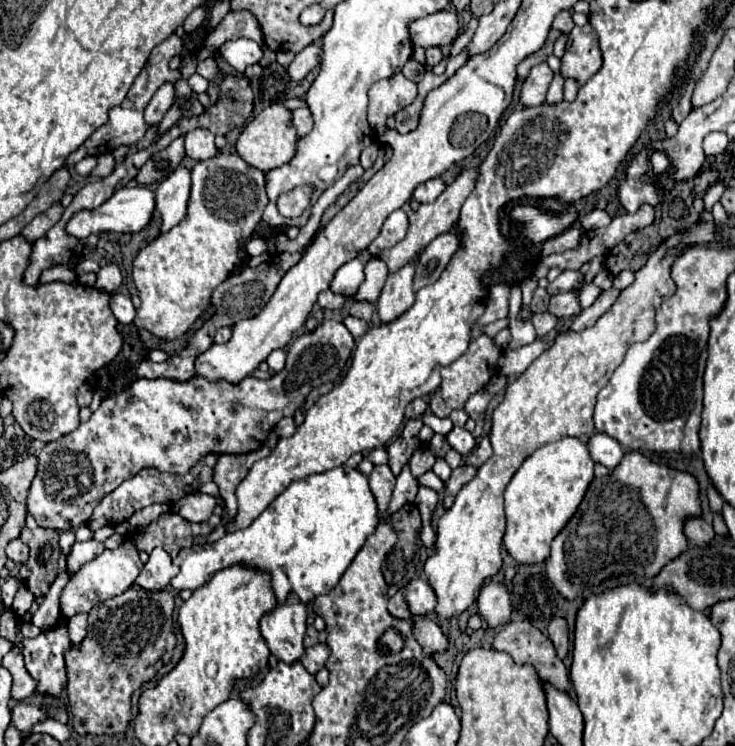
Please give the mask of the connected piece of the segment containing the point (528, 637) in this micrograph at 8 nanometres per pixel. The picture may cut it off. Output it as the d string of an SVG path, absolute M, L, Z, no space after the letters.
M508 622L500 628L500 632L494 636L494 650L506 652L514 658L516 664L532 664L538 672L538 676L546 682L550 682L552 686L556 686L558 690L568 690L570 682L568 682L568 670L564 666L564 662L556 656L554 644L552 640L548 640L548 636L544 636L536 626L532 626L530 622Z

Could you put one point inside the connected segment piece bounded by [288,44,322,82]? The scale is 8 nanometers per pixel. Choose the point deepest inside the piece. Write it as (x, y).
(309, 58)

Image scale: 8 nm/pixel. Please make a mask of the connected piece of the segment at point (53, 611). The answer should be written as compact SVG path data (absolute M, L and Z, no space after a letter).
M64 570L56 578L56 582L50 586L50 592L46 594L38 612L34 614L32 624L38 626L40 630L48 630L48 628L54 628L58 624L58 620L60 620L60 592L64 590L66 582L68 582L68 576L66 576L66 570Z

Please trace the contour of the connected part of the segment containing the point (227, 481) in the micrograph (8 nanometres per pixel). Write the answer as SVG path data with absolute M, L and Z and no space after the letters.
M262 446L256 452L248 452L248 454L222 454L220 456L220 460L214 468L214 482L220 488L220 496L224 498L224 504L226 504L226 510L230 516L236 516L236 512L238 512L236 486L240 484L240 480L244 480L244 476L252 468L252 464L268 454L270 454L270 448Z

